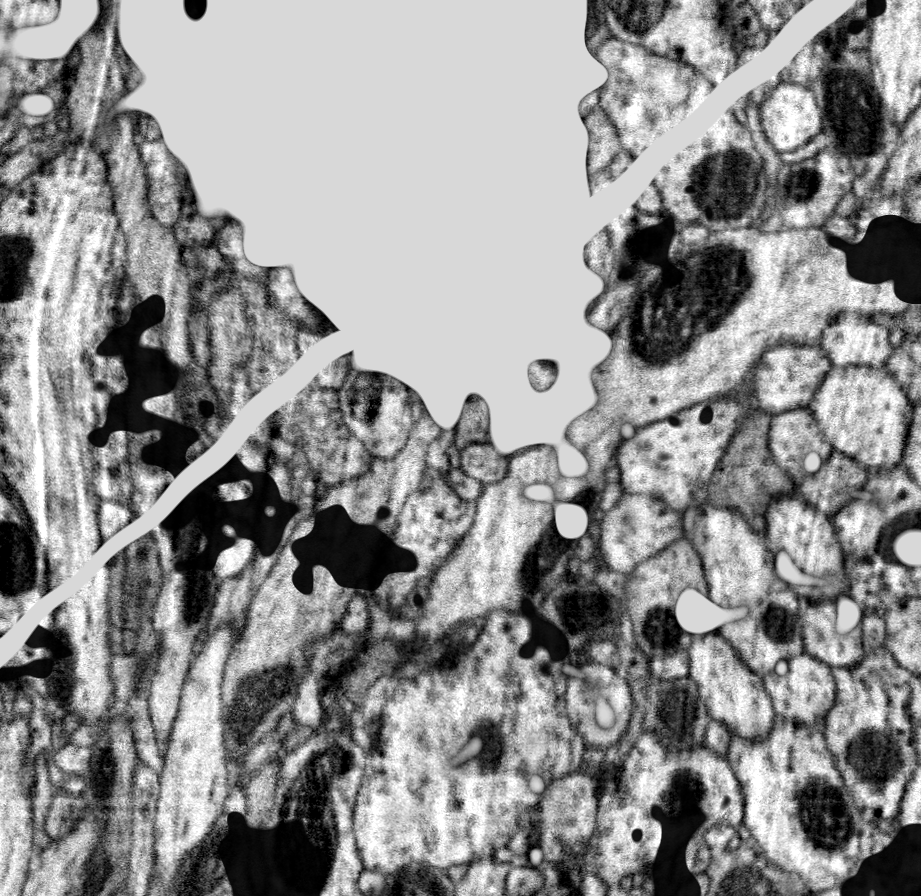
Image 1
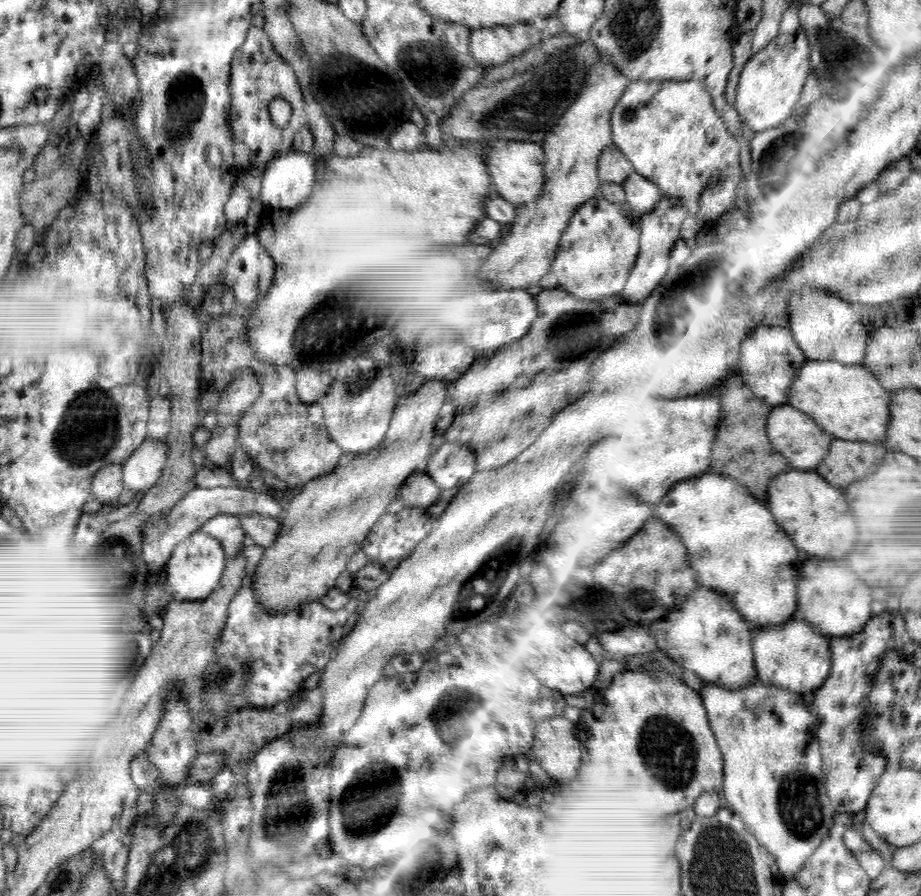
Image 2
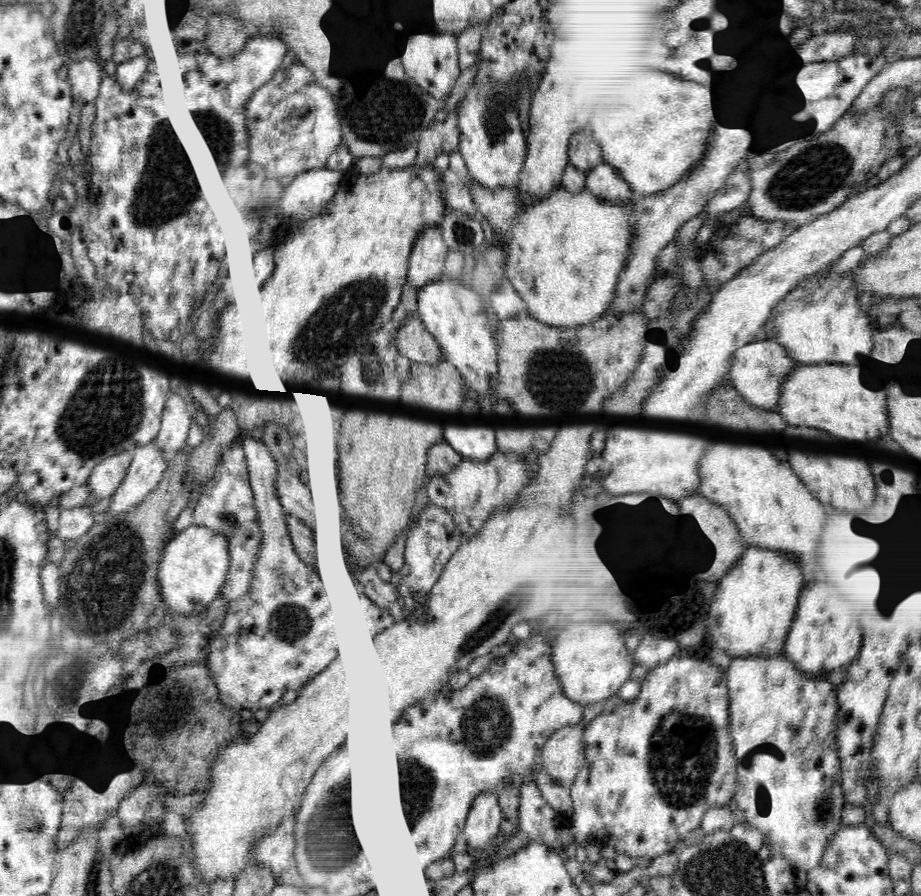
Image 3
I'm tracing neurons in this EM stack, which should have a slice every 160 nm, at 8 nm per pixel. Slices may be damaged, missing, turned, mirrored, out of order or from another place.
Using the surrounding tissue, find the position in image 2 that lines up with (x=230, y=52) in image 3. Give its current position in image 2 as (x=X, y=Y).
(x=210, y=11)

